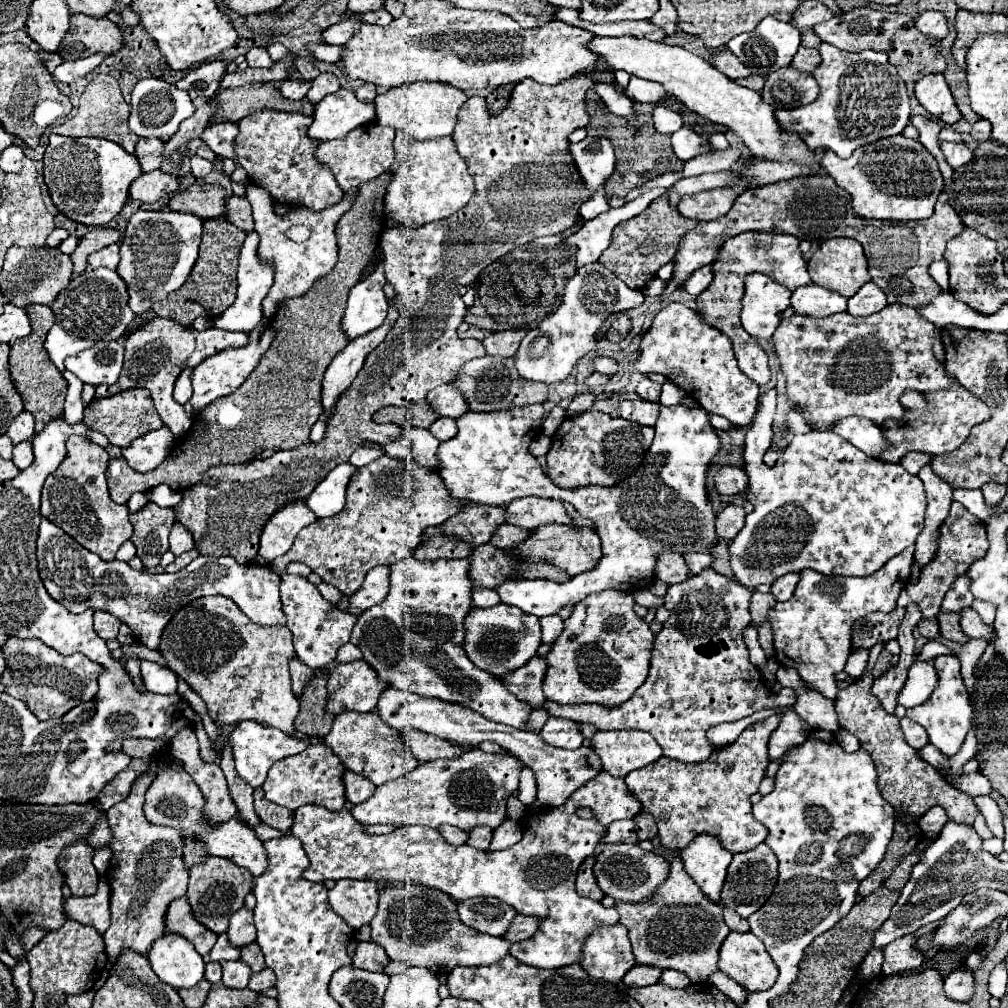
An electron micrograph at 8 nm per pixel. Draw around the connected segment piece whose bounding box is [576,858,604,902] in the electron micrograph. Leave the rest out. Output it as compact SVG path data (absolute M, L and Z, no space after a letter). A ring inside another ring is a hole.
M586 858L582 862L582 866L578 870L578 878L576 878L576 892L584 898L600 902L604 898L604 892L596 884L596 878L592 874L592 866L594 866L594 858Z

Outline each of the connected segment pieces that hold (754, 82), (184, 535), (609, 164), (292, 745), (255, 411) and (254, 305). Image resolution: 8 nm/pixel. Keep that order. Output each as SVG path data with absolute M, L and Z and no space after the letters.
M752 74L752 76L746 76L746 78L738 78L736 80L738 84L742 84L742 86L746 86L746 88L752 88L752 90L762 90L762 86L764 86L764 78L762 76L758 76L758 74Z
M176 522L172 526L172 532L170 532L170 550L178 556L178 554L182 554L186 550L192 550L192 548L194 548L192 534L186 530L186 526Z
M586 136L584 140L570 144L570 154L584 186L590 192L596 192L614 172L616 154L614 146L606 138Z
M238 722L238 724L234 726L234 730L224 738L224 742L232 748L238 776L240 776L246 784L250 784L252 788L260 788L260 786L264 784L266 772L268 772L268 768L270 768L276 760L282 760L282 758L292 756L292 754L300 754L300 752L306 750L306 746L310 744L310 742L302 742L300 738L288 736L288 734L284 734L282 730L276 730L276 728L258 724L258 722Z
M384 172L358 188L352 208L336 224L340 248L336 270L320 278L308 294L292 298L276 310L270 320L276 334L256 370L246 378L244 386L240 386L236 394L216 400L200 414L200 418L208 422L208 430L204 434L194 434L194 430L190 430L158 468L144 474L132 470L124 458L110 458L106 478L110 496L116 504L126 504L134 492L148 492L156 484L168 484L172 490L184 492L186 488L198 484L202 474L212 466L242 464L254 460L266 448L288 450L308 442L310 428L322 412L322 376L332 358L350 342L342 330L346 298L350 288L360 280L366 264L374 258L374 250L386 224L384 194L390 178L392 174Z
M252 230L246 234L246 240L240 248L240 258L238 258L238 298L236 302L226 308L216 320L214 320L214 326L220 328L220 330L228 330L228 332L252 332L264 318L262 314L262 300L264 296L268 294L270 286L272 286L272 278L274 278L274 270L270 266L264 266L260 260L258 260L258 254L256 254L256 248L258 248L258 242L260 242L260 236Z

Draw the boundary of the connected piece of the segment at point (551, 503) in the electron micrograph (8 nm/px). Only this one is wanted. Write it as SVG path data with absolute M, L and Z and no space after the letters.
M530 496L530 498L520 498L516 502L510 502L506 506L506 524L534 530L540 524L548 524L548 522L572 526L560 500L544 500L544 498Z

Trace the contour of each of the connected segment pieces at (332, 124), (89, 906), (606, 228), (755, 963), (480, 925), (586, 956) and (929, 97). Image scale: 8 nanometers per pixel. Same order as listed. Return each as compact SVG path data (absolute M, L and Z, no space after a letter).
M340 88L328 98L322 98L314 110L314 122L308 128L310 138L320 142L344 138L356 126L368 124L376 118L374 102L360 102L352 90Z
M100 878L96 894L82 896L82 898L70 896L64 908L66 908L68 918L78 920L82 924L90 924L100 934L104 934L110 926L110 886L108 882Z
M656 188L656 190L650 190L650 192L646 192L644 196L632 200L632 202L624 204L622 208L610 208L608 212L604 212L604 214L592 218L592 220L586 220L578 228L578 232L570 234L562 242L576 246L576 262L578 262L578 266L596 262L600 258L600 254L604 252L604 248L608 248L612 228L616 224L640 214L652 200L656 200L662 194L664 194L664 188Z
M752 932L728 934L720 948L718 968L748 992L770 990L778 978L776 962Z
M472 898L458 902L458 914L466 926L472 926L478 932L504 936L518 912L498 898Z
M622 924L600 926L584 942L580 964L592 978L620 982L636 962L628 940L628 930Z
M942 74L926 76L924 80L916 82L914 94L918 102L936 118L940 118L946 124L954 124L962 118L960 110L954 104L954 98L950 94L950 88Z

